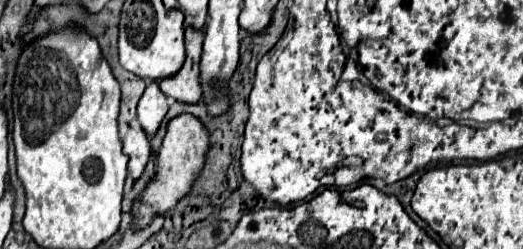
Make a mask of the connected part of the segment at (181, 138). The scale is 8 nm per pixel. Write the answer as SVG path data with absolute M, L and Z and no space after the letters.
M187 113L187 115L179 115L169 121L167 135L165 135L161 151L157 155L155 177L133 207L133 225L135 227L147 227L155 215L163 215L165 211L175 207L175 203L183 195L189 193L195 177L201 173L207 149L209 149L209 135L207 135L207 129L199 123L199 119L195 119L193 115Z

